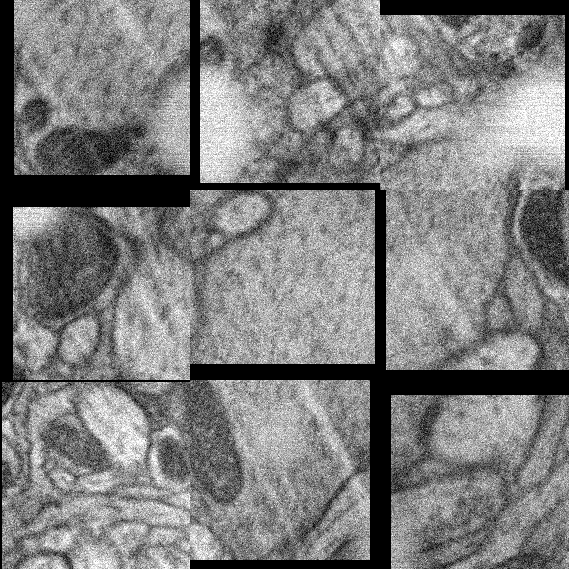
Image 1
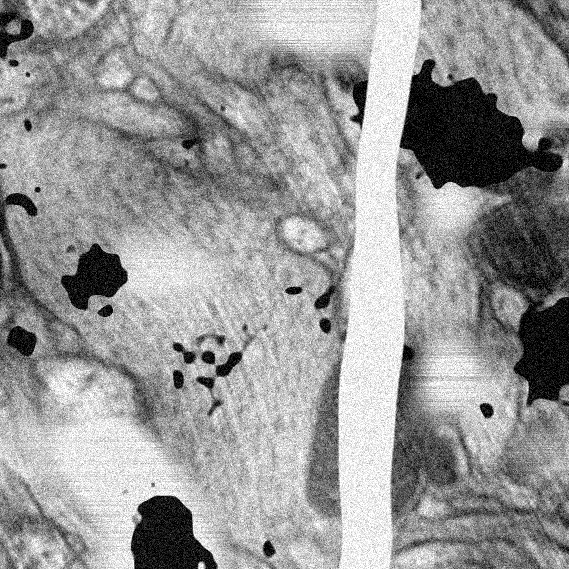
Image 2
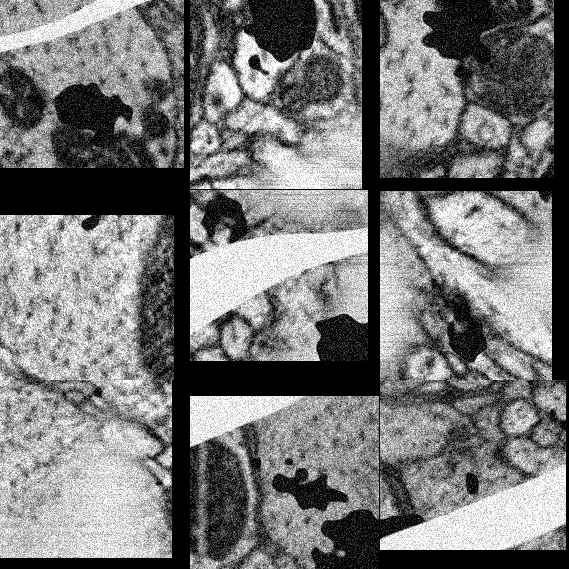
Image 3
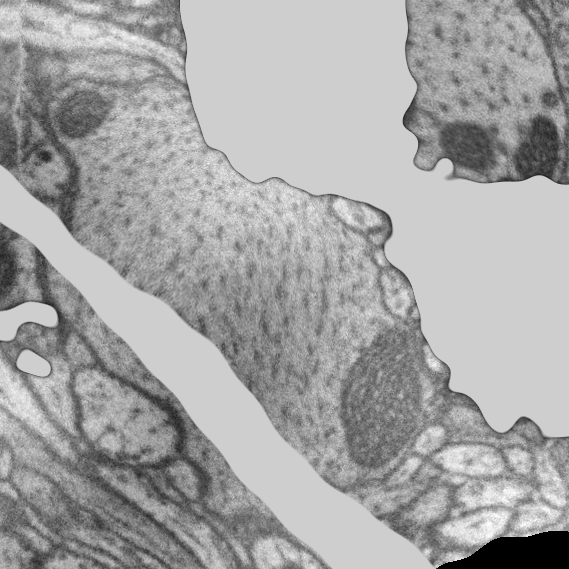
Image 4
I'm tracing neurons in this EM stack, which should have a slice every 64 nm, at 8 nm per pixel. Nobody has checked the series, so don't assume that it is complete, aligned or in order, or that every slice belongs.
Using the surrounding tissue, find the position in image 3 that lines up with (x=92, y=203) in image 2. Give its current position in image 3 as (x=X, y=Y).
(x=335, y=431)

